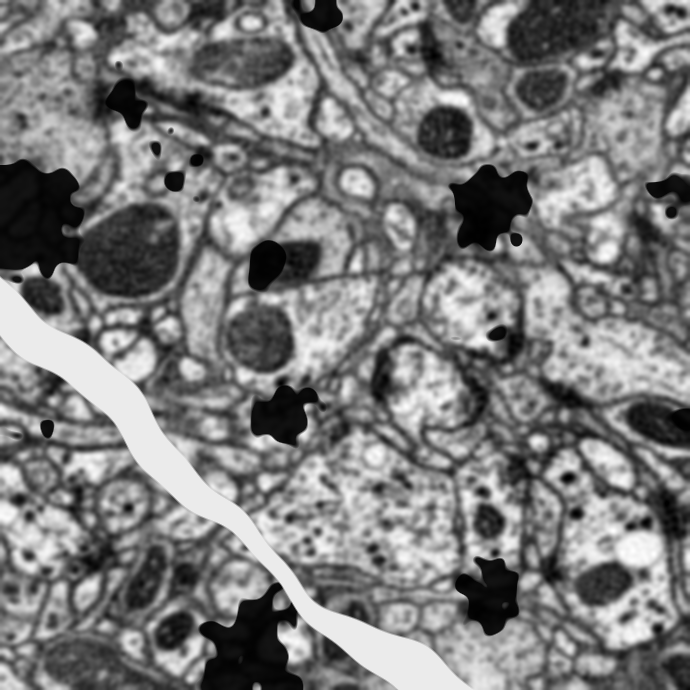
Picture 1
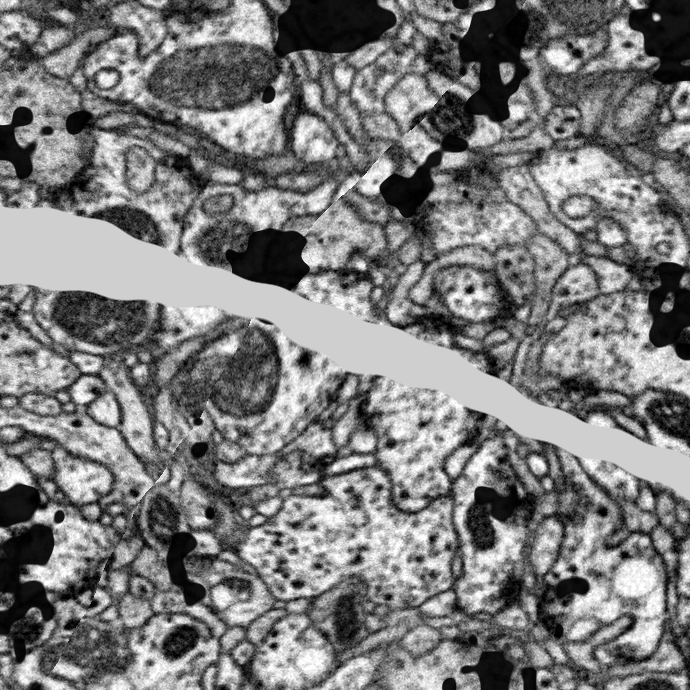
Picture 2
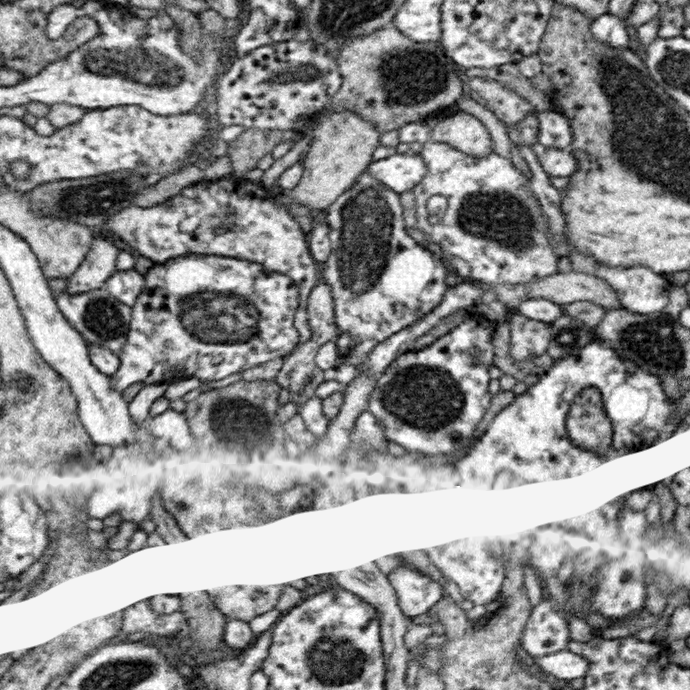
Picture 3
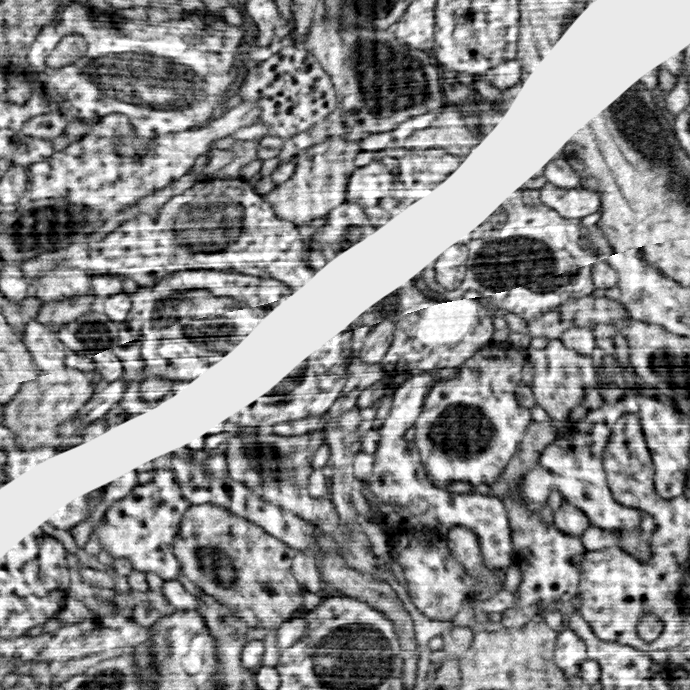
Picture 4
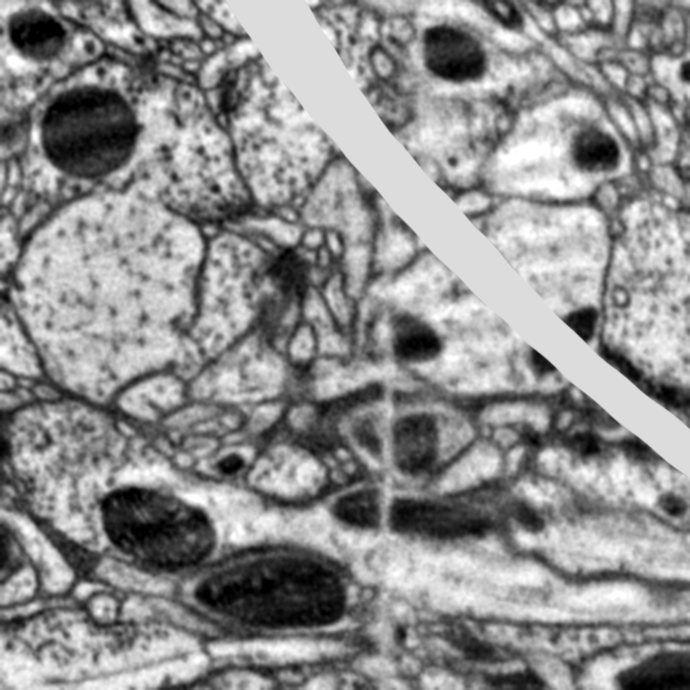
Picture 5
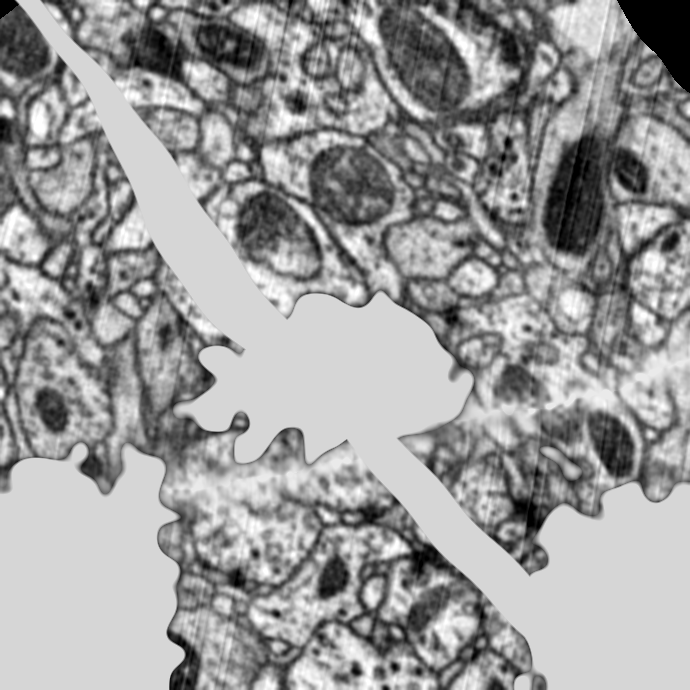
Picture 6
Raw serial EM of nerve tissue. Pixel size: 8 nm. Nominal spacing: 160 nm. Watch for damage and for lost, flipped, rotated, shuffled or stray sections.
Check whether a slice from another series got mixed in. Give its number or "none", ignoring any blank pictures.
5

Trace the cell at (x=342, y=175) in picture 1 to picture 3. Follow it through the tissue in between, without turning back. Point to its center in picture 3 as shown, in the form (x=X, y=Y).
(x=401, y=171)

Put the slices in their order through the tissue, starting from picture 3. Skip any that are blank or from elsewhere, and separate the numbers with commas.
3, 4, 6, 2, 1

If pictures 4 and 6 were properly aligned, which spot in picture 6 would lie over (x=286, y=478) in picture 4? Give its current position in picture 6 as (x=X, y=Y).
(x=167, y=382)

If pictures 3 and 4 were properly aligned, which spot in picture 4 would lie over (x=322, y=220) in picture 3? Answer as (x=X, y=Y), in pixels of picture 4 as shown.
(x=307, y=223)

